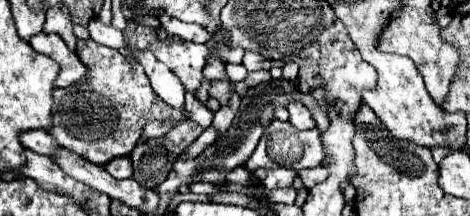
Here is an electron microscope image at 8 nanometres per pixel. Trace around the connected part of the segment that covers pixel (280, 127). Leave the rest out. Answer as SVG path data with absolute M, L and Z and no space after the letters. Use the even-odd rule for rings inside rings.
M272 119L272 123L266 127L258 147L254 149L254 155L246 161L248 169L274 169L274 167L286 167L286 169L294 169L294 171L302 171L302 169L312 169L312 167L322 167L326 161L326 151L320 139L320 131L312 129L312 131L296 131L296 127L292 127L288 121L278 121ZM296 135L300 145L296 143Z

